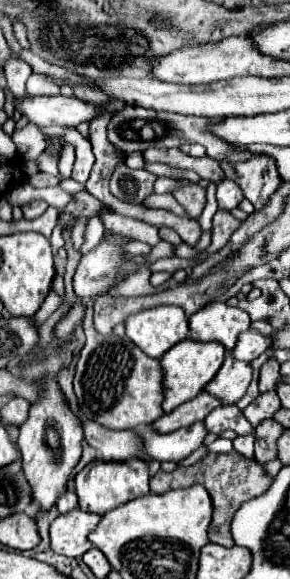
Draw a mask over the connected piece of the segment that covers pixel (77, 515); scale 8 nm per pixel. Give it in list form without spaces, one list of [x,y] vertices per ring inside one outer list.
[[[74,510],[58,516],[50,526],[52,550],[70,558],[82,556],[92,548],[88,534],[96,528],[98,522],[100,522],[98,514],[82,512],[82,510]]]

